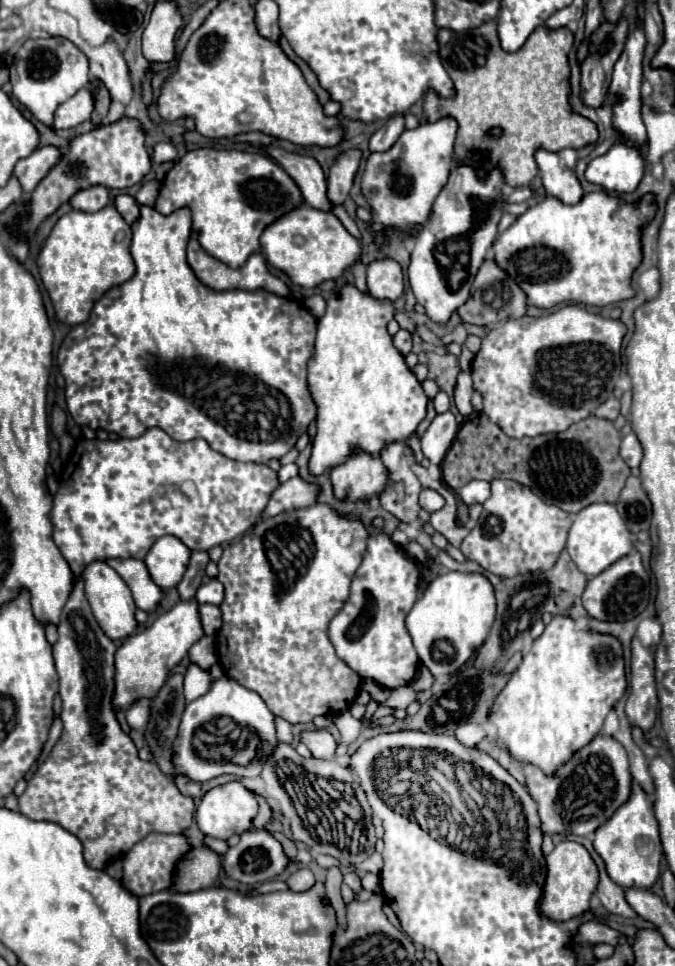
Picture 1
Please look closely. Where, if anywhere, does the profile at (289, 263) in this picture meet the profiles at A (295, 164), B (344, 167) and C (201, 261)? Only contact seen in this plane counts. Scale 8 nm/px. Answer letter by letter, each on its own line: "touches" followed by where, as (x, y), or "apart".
A: touches (316, 208)
B: touches (343, 225)
C: touches (264, 256)

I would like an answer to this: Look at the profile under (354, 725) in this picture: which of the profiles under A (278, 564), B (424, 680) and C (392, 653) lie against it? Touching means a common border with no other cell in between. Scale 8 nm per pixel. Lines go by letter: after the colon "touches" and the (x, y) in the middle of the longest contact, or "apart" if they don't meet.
A: touches (340, 713)
B: apart
C: apart

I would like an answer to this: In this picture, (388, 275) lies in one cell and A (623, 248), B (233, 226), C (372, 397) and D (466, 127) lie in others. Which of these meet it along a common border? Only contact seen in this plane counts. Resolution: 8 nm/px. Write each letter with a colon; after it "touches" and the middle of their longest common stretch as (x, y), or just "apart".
A: apart
B: apart
C: touches (382, 299)
D: apart

